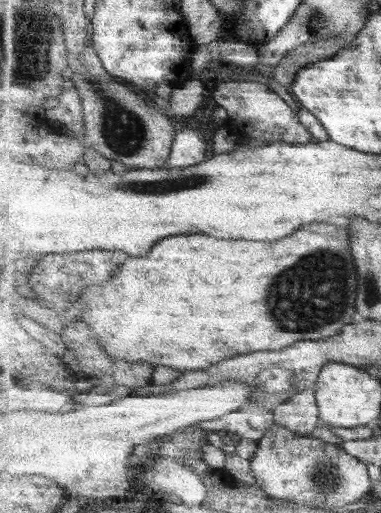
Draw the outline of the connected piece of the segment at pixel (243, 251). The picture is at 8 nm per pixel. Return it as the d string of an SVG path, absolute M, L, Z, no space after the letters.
M305 225L293 237L275 243L225 241L201 233L181 235L158 241L151 251L149 257L129 257L117 279L90 285L80 295L88 309L81 320L96 331L105 355L115 361L149 361L154 367L169 365L182 372L204 370L241 353L284 350L302 339L319 341L359 319L359 275L345 227Z

